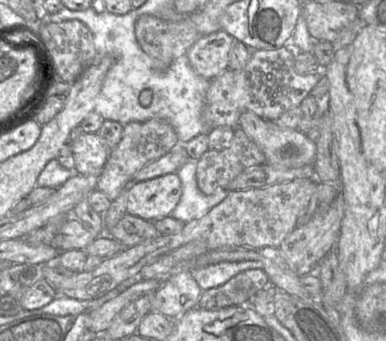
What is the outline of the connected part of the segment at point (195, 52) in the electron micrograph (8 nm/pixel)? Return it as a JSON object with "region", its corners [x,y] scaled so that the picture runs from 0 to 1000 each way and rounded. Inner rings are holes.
{"region":[[[573,85],[508,120],[484,150],[505,211],[547,235],[588,205],[593,150],[606,114]]]}

